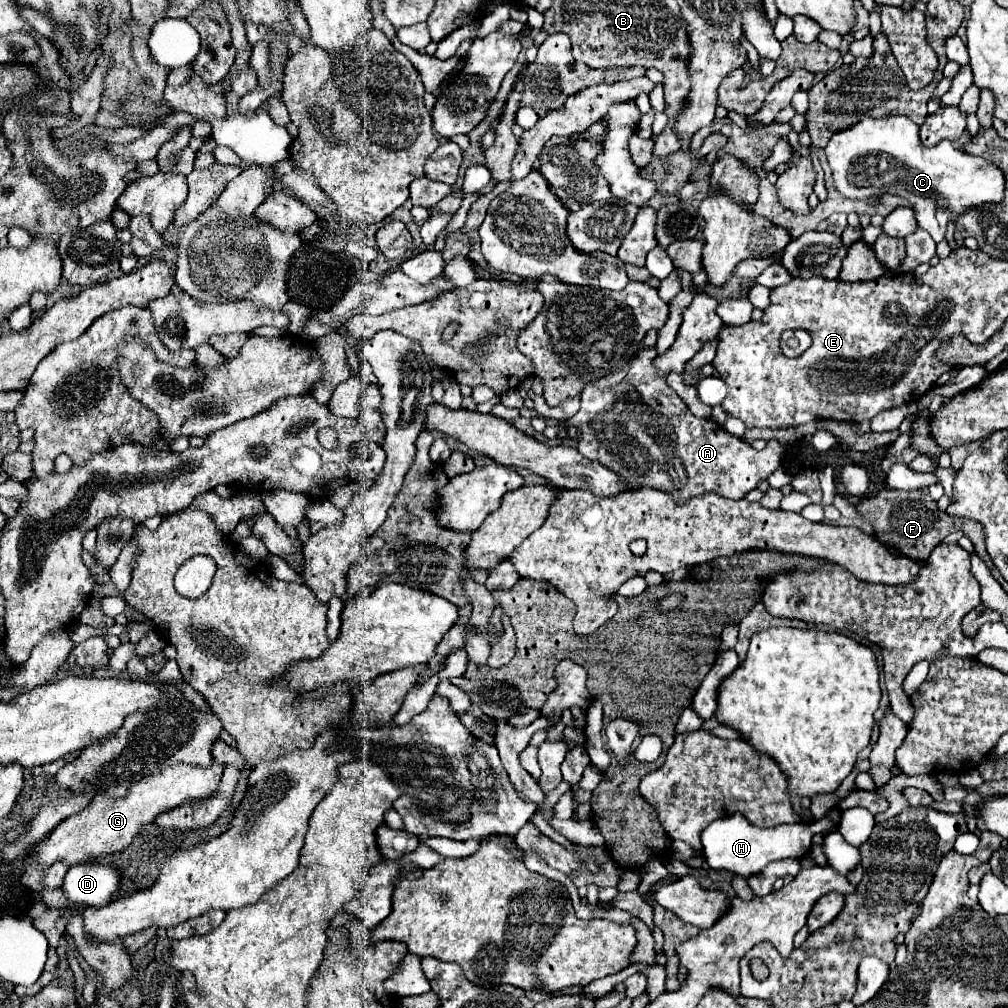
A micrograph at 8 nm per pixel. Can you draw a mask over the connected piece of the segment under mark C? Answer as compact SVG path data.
M887 115L881 119L865 117L857 125L833 133L827 147L823 149L829 161L829 167L833 171L833 185L843 197L851 199L865 199L873 195L901 195L905 197L917 217L917 223L929 231L935 243L945 239L945 227L949 217L961 215L967 207L983 205L983 203L1001 203L1003 199L1003 173L993 163L985 161L983 157L971 157L961 153L959 149L953 149L951 141L941 141L935 147L921 145L919 139L919 127L909 121L903 115Z

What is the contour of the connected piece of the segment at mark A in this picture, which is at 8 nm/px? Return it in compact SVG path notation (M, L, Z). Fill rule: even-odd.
M655 349L641 351L633 363L629 375L615 387L597 389L585 387L581 393L581 409L569 421L579 429L579 451L583 457L613 469L629 485L631 489L653 487L663 493L669 493L675 501L689 501L693 497L703 497L703 493L719 493L727 499L741 499L751 489L757 487L761 479L767 479L777 467L781 459L781 445L777 441L769 441L765 449L757 451L747 441L723 431L723 427L711 419L695 417L683 399L665 383L665 377L657 373L653 367L653 359L657 357Z

